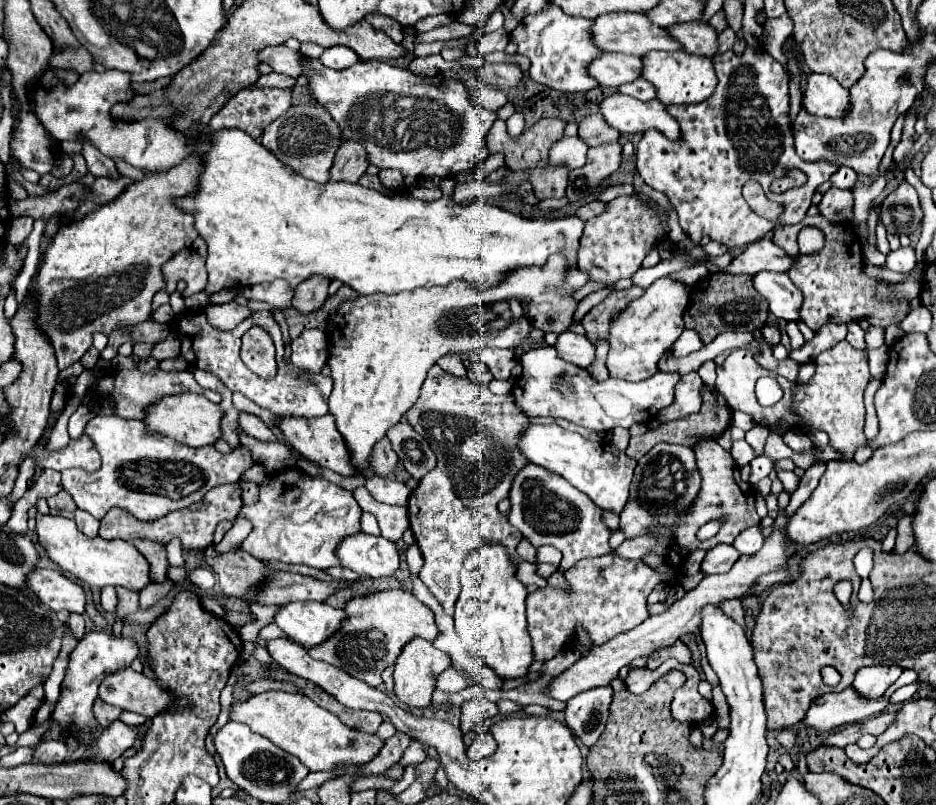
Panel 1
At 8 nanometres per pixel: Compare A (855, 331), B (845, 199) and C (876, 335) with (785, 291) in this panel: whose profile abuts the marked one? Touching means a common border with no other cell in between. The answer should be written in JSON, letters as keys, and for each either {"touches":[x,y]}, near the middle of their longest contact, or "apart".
{"A":"apart","B":"apart","C":"apart"}

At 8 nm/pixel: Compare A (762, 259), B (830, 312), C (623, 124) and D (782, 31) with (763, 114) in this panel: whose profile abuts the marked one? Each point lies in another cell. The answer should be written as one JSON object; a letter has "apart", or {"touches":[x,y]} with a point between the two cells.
{"A":{"touches":[750,243]},"B":{"touches":[789,224]},"C":{"touches":[665,135]},"D":{"touches":[777,61]}}

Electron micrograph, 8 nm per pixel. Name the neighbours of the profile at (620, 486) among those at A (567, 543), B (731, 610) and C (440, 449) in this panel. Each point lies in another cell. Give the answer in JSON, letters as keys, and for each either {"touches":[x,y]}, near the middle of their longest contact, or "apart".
{"A":{"touches":[570,483]},"B":"apart","C":{"touches":[520,446]}}

